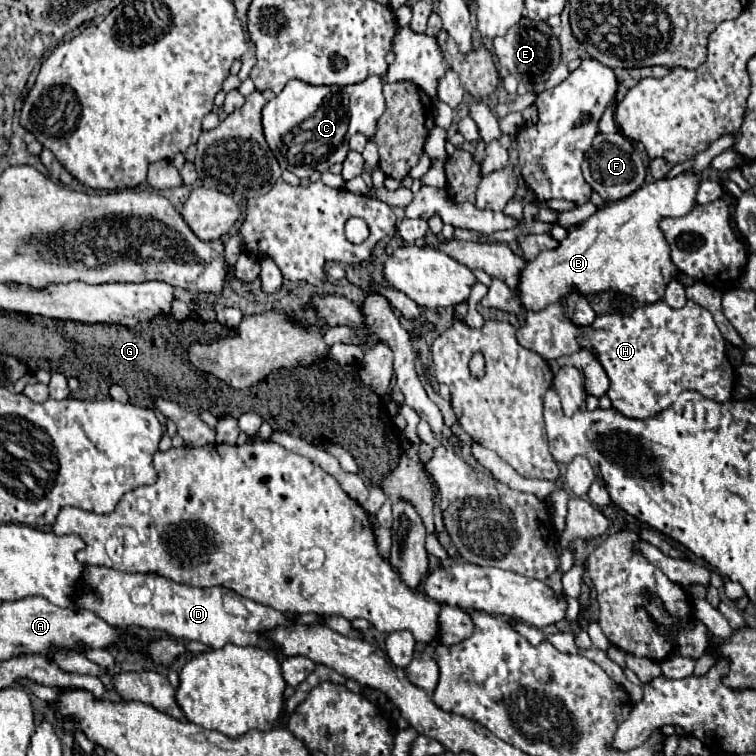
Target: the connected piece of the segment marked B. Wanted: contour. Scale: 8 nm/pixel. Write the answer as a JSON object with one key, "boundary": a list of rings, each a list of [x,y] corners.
{"boundary":[[[685,170],[673,178],[653,180],[635,194],[599,208],[589,220],[571,228],[555,250],[543,250],[535,260],[525,264],[515,290],[515,300],[521,310],[541,312],[549,304],[561,302],[573,290],[579,294],[615,290],[643,304],[663,300],[667,284],[677,278],[677,268],[671,262],[659,222],[669,216],[677,218],[689,214],[695,208],[699,184],[701,174]]]}

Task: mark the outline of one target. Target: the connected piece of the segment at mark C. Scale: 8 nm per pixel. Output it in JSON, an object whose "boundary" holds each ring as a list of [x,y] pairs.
{"boundary":[[[371,76],[351,86],[311,86],[299,80],[287,82],[283,92],[267,102],[261,112],[263,134],[279,166],[307,180],[313,170],[325,172],[329,166],[343,162],[349,152],[349,138],[355,132],[369,138],[385,112],[383,76]]]}

